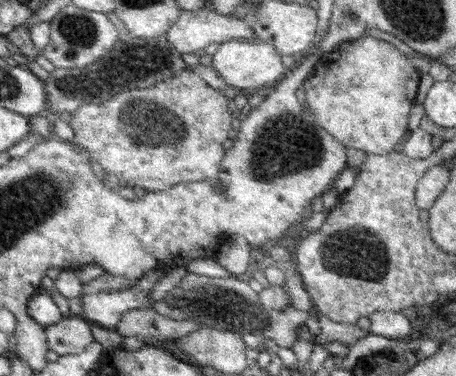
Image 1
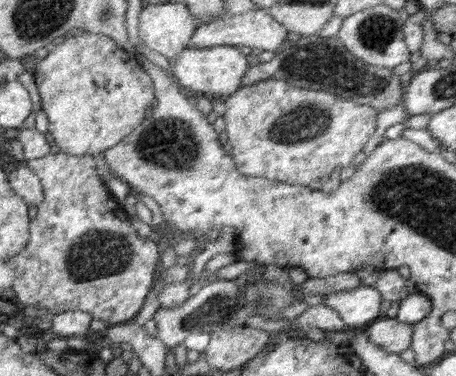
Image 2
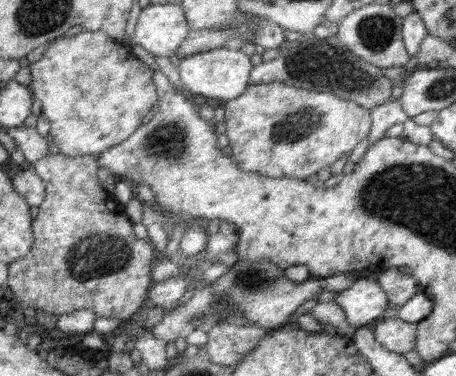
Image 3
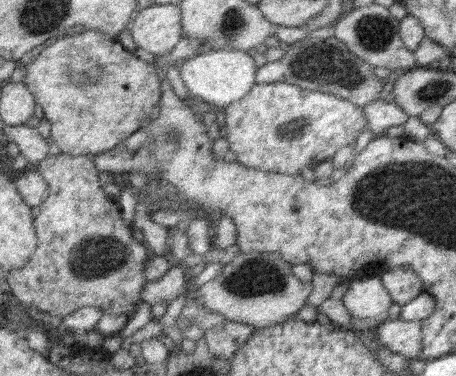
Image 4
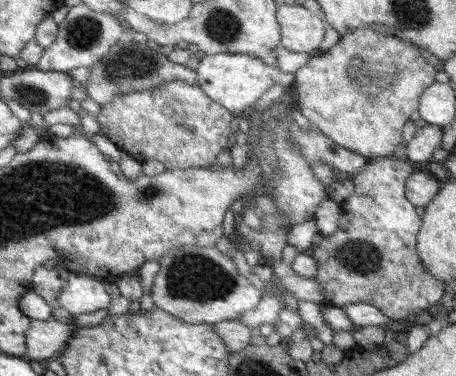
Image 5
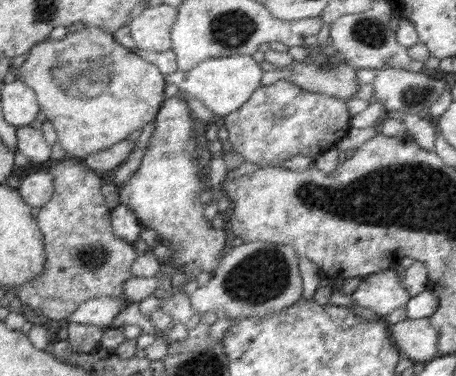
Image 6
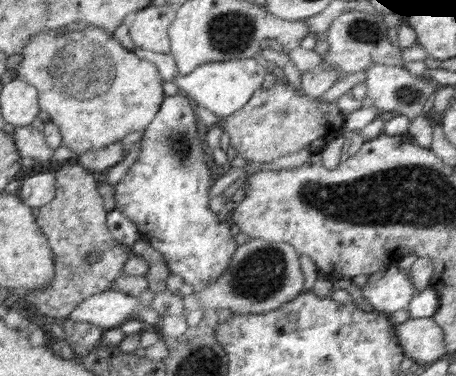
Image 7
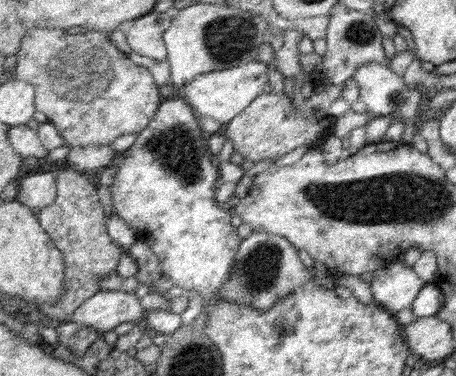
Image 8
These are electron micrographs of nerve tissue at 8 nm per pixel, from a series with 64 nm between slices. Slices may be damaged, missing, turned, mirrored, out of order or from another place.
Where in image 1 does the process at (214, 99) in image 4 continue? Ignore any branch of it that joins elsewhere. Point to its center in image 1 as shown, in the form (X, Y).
(243, 65)

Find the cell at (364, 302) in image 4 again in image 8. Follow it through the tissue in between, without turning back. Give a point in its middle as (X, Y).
(396, 287)

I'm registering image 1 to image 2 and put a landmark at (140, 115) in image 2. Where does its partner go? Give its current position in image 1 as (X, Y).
(315, 115)

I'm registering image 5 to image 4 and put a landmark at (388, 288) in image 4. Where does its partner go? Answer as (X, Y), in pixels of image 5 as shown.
(67, 288)

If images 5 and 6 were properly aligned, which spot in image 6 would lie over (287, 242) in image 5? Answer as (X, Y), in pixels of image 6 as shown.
(168, 242)

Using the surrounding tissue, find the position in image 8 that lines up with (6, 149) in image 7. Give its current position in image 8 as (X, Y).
(0, 148)

